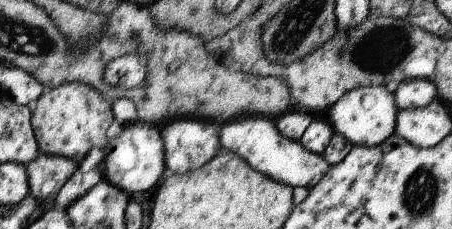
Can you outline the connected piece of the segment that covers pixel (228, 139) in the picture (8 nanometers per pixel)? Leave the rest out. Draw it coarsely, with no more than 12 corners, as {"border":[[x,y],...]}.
{"border":[[275,119],[222,124],[220,143],[275,182],[313,188],[323,155],[284,137]]}

